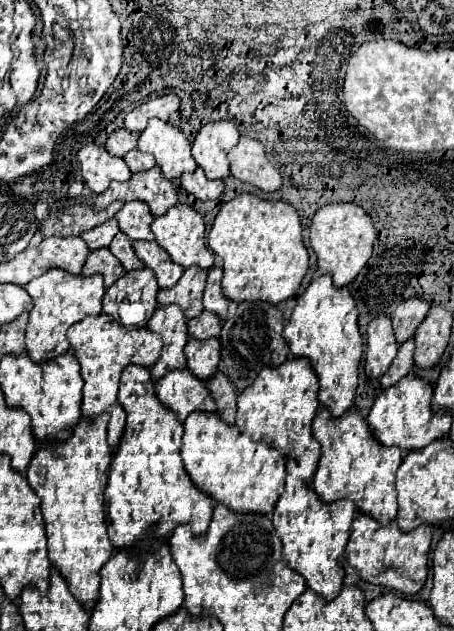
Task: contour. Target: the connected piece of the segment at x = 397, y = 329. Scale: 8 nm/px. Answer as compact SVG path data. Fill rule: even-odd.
M419 298L405 300L405 302L401 302L401 306L397 306L391 320L393 320L395 338L399 344L403 344L405 340L415 336L415 330L419 328L419 324L427 316L427 312L429 312L429 304Z

